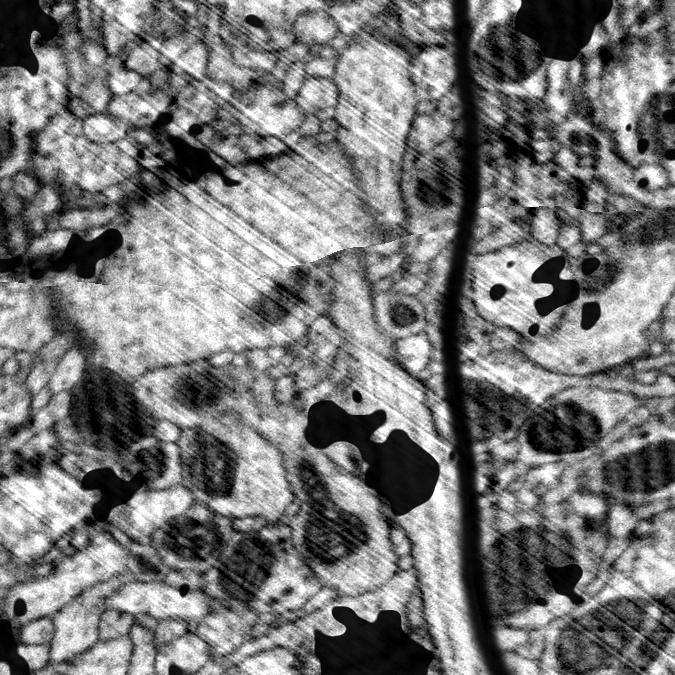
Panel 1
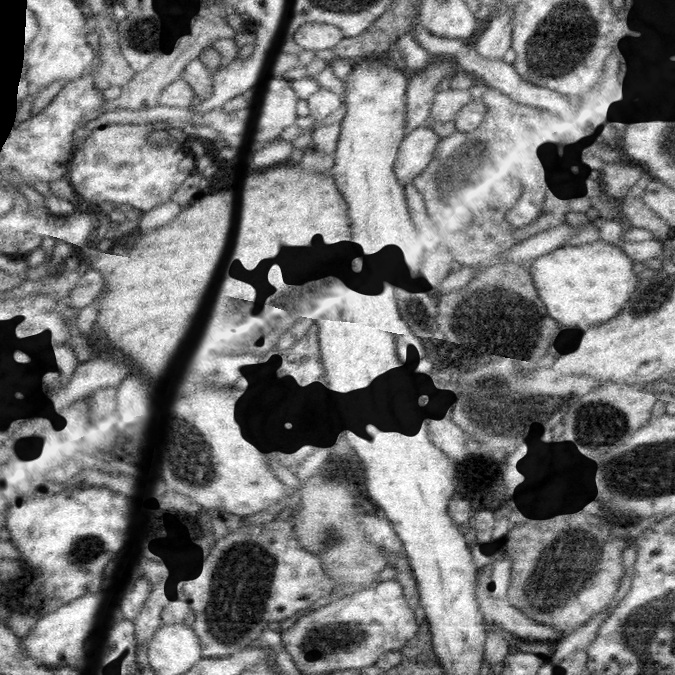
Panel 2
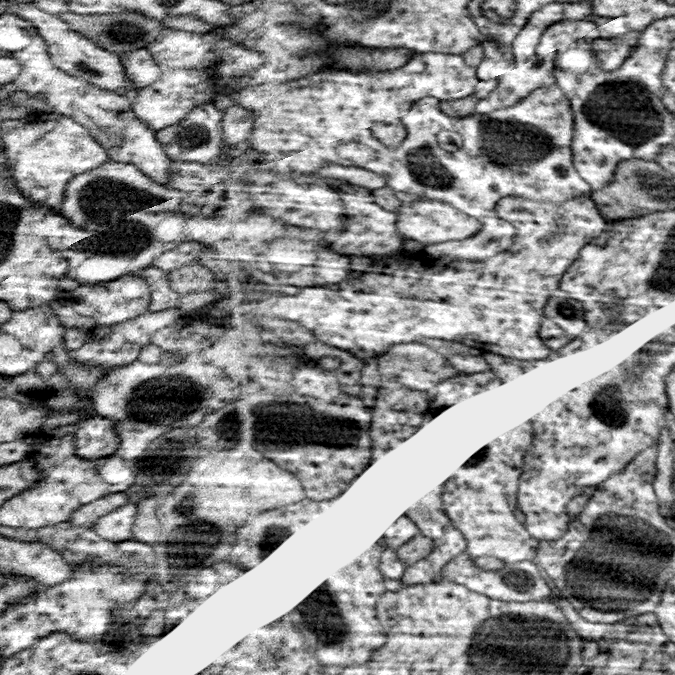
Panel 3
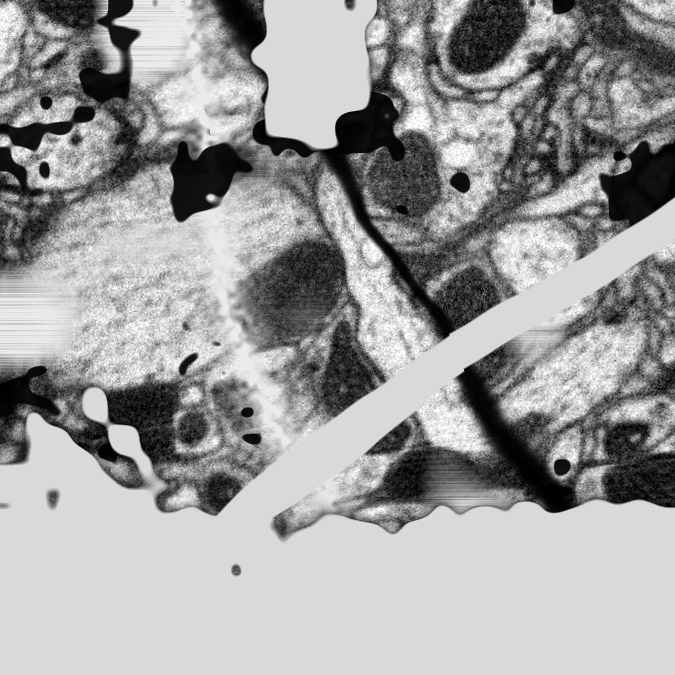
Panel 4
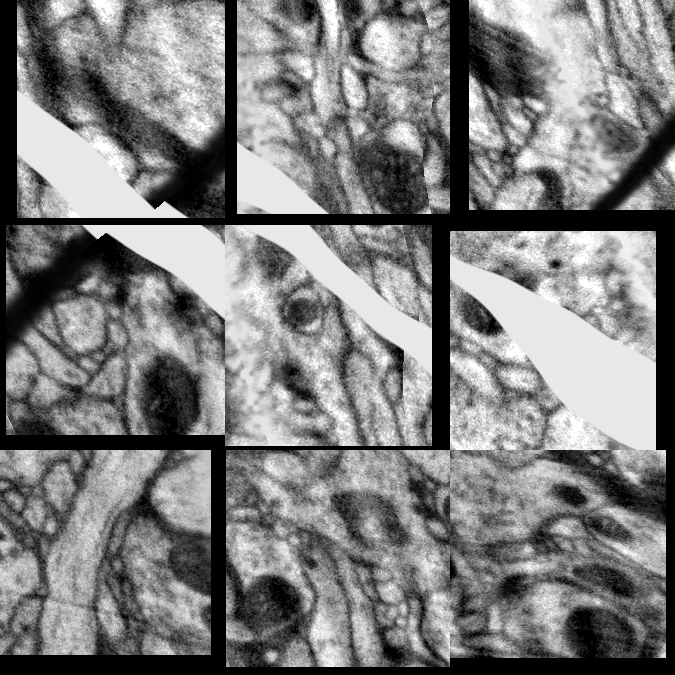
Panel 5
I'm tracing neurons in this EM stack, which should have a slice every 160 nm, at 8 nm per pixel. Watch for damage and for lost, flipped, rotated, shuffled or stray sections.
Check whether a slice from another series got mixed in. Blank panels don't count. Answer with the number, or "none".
3

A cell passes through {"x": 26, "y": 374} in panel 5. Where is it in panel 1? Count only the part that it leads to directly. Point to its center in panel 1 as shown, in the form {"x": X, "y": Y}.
{"x": 182, "y": 658}

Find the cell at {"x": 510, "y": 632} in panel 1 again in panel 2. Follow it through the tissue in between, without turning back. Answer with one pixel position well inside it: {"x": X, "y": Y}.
{"x": 522, "y": 628}

